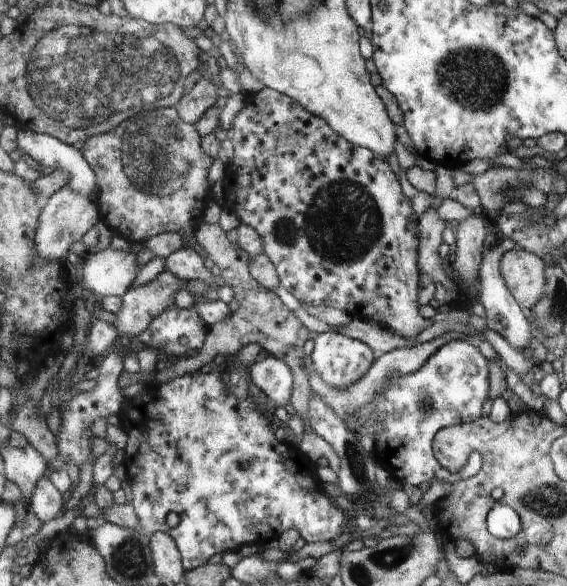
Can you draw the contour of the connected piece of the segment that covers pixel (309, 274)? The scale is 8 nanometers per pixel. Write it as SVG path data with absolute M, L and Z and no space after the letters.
M265 87L259 92L247 95L243 109L235 115L233 127L231 127L231 139L233 143L233 158L224 164L224 177L222 179L223 205L230 209L240 223L252 227L261 237L263 242L263 253L269 257L275 266L279 285L285 287L295 299L307 305L323 305L323 307L335 307L351 317L364 319L375 319L377 323L387 326L392 332L401 335L403 339L411 341L415 339L425 327L433 325L434 321L423 319L419 315L417 305L417 289L419 289L419 271L417 271L417 250L421 241L420 227L417 223L415 212L411 209L411 199L405 197L401 191L399 179L391 169L387 159L381 159L373 155L367 147L351 145L345 137L339 137L327 121L321 117L315 117L307 109L303 109L293 98L287 97L275 89Z

